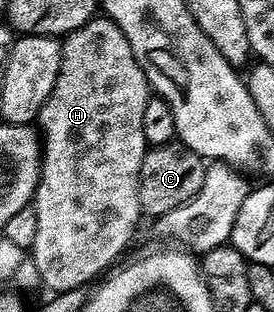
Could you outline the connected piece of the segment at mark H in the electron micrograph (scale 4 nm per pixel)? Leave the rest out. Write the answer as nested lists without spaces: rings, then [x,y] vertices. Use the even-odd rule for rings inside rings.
[[[94,17],[87,24],[81,25],[75,32],[69,32],[62,40],[62,45],[61,69],[57,73],[57,81],[53,81],[53,93],[49,93],[45,105],[41,105],[41,113],[37,120],[43,145],[43,164],[39,170],[39,184],[33,200],[33,206],[37,213],[37,237],[33,237],[33,245],[29,248],[30,262],[35,265],[42,286],[44,288],[47,286],[51,293],[78,291],[86,288],[85,285],[90,279],[96,278],[95,280],[98,280],[112,266],[110,263],[130,245],[131,238],[135,235],[135,226],[138,225],[139,219],[141,220],[139,170],[143,168],[143,158],[149,149],[143,128],[145,105],[149,98],[149,84],[143,72],[143,66],[137,61],[125,33],[121,33],[121,29],[117,29],[117,25],[112,19]]]

